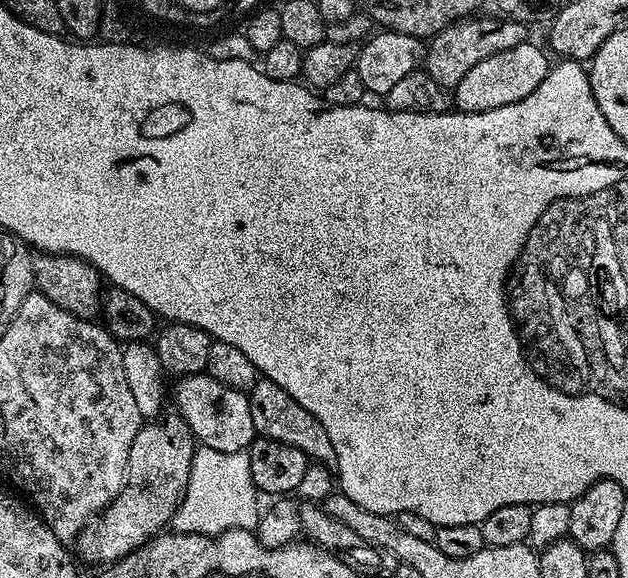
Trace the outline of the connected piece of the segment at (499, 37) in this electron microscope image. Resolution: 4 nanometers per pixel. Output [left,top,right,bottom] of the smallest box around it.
[425,17,528,89]

